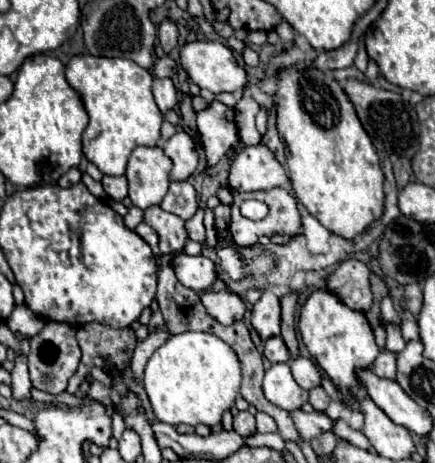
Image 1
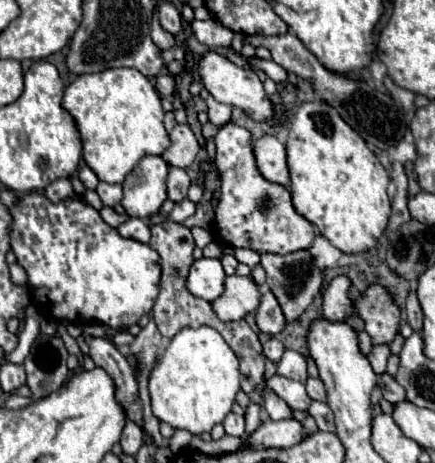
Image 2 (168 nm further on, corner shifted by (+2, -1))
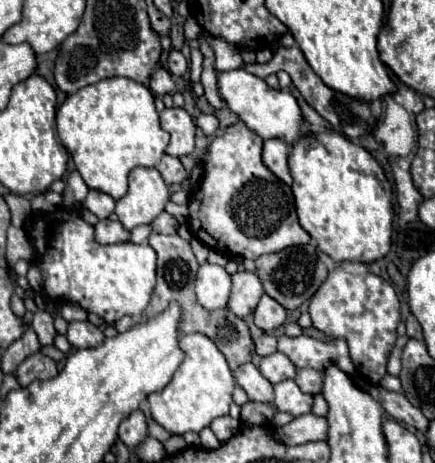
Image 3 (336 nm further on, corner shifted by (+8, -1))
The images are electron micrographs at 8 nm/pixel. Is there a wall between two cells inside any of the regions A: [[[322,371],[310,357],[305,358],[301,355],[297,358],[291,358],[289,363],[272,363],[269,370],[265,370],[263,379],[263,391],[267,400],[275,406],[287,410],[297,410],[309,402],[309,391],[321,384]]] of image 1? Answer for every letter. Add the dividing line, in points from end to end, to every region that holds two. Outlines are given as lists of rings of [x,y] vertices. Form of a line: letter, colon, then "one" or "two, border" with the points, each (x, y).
A: two, border (289, 363), (288, 367), (293, 379), (308, 391)

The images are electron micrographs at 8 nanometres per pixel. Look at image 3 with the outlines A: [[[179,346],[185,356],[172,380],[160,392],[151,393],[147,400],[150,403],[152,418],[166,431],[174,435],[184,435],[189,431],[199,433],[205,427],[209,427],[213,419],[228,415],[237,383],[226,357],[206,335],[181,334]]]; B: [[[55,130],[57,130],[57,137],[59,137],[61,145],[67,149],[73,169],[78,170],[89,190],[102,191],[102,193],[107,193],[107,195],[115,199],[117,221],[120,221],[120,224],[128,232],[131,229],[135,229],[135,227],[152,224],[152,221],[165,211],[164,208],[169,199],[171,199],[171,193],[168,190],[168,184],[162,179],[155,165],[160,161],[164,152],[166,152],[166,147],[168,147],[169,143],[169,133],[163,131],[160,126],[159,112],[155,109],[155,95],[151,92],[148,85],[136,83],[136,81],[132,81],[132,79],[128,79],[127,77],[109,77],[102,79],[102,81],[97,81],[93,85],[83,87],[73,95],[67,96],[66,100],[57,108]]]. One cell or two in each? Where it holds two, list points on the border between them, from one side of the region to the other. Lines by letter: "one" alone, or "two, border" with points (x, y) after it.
A: one
B: two, border (154, 167), (136, 166), (128, 174), (127, 191), (115, 200)

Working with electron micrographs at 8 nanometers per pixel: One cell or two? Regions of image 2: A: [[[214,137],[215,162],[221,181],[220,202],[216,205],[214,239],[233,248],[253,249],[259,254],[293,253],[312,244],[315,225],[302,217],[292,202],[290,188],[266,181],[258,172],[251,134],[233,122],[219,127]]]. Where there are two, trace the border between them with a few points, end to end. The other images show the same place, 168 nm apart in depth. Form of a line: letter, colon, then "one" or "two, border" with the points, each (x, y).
A: one

